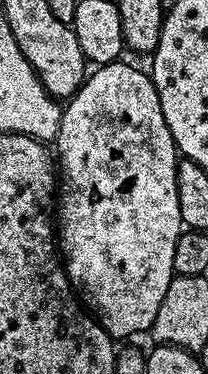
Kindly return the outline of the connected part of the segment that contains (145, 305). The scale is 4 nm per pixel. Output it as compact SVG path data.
M123 60L114 61L110 65L93 68L85 76L84 83L74 96L67 98L60 115L60 130L56 132L54 142L58 154L58 173L62 180L58 185L58 249L62 254L62 264L67 272L72 288L82 298L83 304L98 318L100 326L113 339L132 337L135 333L147 334L158 315L158 307L162 307L162 299L166 299L166 287L170 287L174 276L174 247L178 243L182 226L178 211L178 187L176 186L176 163L178 150L176 141L170 135L170 127L166 127L166 119L162 115L162 103L158 99L158 91L154 87L151 76L132 65L124 65Z

